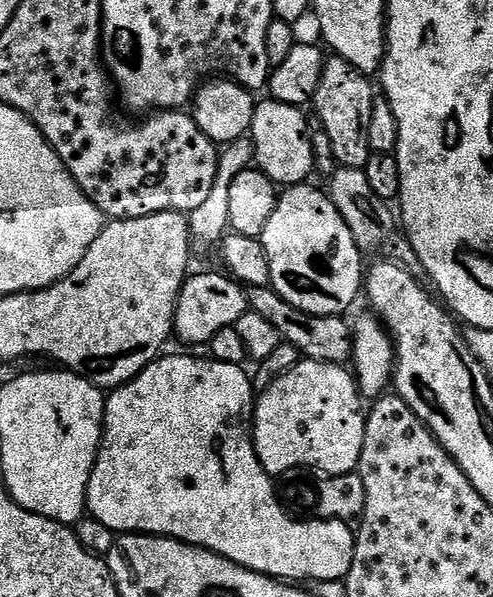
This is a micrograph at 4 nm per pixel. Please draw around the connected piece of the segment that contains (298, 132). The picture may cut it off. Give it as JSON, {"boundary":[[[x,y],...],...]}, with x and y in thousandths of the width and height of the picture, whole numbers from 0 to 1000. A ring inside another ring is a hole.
{"boundary":[[[538,164],[538,169],[521,174],[509,226],[519,280],[542,298],[550,298],[556,308],[564,312],[615,308],[629,300],[627,293],[637,293],[627,203],[609,179]]]}

